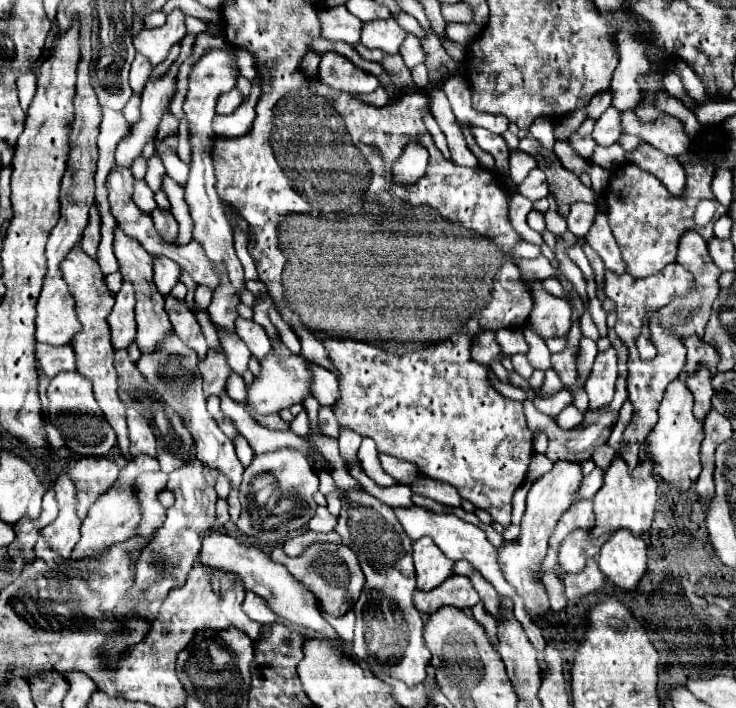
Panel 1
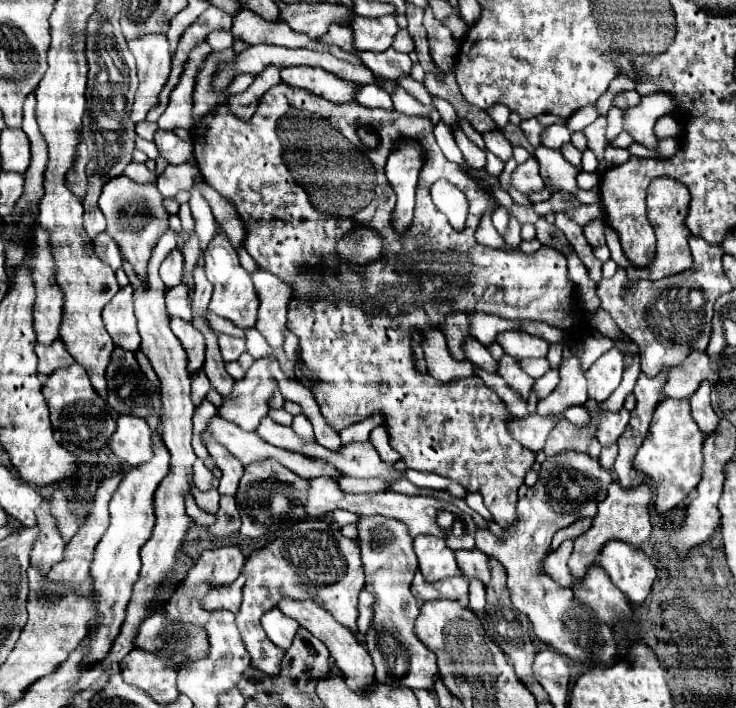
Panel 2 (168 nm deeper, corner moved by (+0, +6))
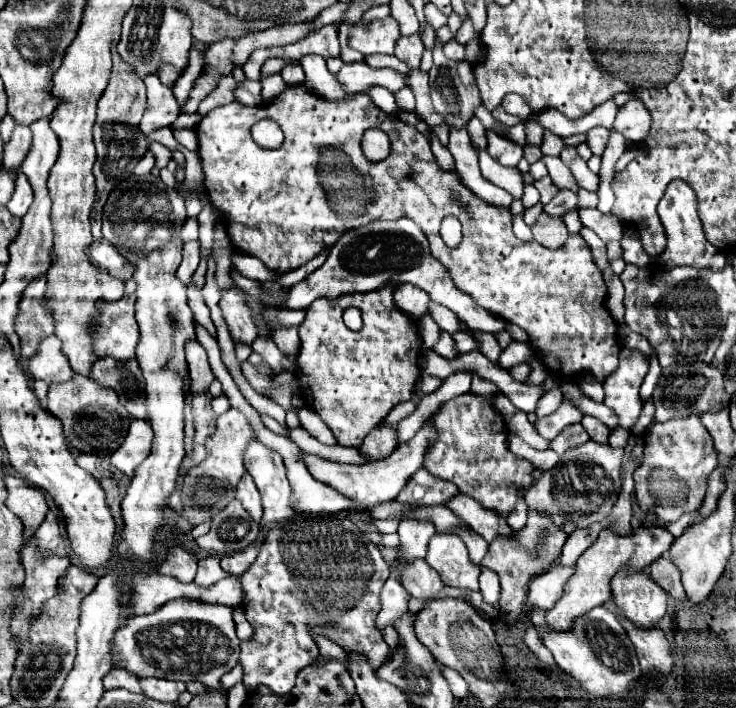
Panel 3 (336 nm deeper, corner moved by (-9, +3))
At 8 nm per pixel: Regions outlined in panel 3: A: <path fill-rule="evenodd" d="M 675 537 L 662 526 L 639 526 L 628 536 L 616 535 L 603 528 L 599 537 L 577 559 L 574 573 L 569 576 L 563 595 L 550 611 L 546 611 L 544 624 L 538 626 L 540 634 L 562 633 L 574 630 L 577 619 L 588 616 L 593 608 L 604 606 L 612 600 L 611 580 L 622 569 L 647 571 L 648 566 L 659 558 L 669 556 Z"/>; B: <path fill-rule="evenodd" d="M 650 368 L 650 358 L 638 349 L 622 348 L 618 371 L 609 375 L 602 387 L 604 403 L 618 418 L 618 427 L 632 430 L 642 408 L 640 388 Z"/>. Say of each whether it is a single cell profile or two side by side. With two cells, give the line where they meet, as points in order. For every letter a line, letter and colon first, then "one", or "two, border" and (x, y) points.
A: one
B: one

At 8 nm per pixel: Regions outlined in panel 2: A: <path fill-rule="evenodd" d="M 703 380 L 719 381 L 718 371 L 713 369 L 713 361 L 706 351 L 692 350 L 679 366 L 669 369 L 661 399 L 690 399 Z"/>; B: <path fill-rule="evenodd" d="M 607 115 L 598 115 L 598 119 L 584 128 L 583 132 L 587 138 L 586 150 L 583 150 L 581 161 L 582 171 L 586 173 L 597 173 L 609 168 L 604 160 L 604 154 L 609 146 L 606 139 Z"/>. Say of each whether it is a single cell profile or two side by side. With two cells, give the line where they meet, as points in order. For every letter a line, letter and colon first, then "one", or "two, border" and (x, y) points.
A: one
B: two, border (586, 147), (594, 154), (599, 169)

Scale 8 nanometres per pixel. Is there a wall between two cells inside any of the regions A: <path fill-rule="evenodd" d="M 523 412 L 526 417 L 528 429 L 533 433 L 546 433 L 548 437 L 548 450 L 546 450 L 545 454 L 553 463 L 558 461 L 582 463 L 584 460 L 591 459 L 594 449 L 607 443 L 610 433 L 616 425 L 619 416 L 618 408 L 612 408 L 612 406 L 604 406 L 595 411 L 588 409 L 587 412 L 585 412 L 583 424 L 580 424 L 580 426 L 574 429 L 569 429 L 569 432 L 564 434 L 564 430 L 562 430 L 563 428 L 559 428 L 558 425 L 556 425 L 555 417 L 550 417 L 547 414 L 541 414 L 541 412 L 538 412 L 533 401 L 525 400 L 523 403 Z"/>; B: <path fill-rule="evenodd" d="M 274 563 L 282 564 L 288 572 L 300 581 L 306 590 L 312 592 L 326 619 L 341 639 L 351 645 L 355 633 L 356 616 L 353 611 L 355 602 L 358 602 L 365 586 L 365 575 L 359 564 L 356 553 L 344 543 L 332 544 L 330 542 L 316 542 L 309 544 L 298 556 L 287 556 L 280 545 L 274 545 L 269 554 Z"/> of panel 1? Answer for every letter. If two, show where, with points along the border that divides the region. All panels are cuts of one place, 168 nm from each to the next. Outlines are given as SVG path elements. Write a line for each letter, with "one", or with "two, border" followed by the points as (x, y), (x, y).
A: one
B: two, border (352, 609), (340, 616), (324, 614)

